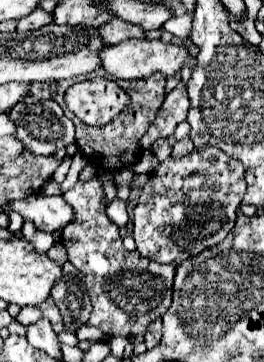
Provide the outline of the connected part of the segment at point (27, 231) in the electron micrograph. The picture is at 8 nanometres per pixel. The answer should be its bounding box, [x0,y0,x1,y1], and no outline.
[22,220,53,252]

